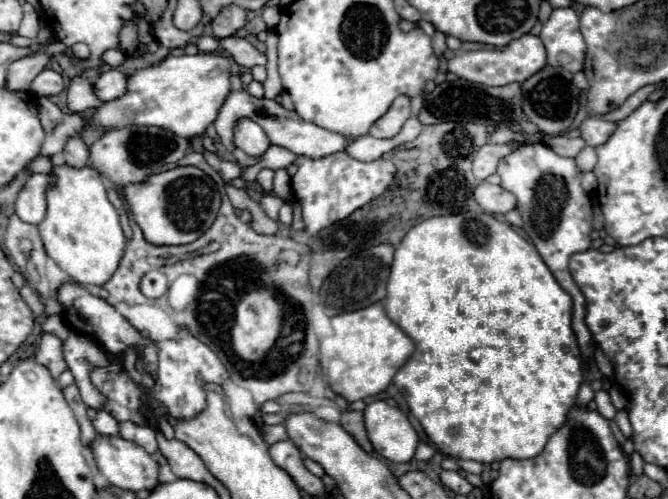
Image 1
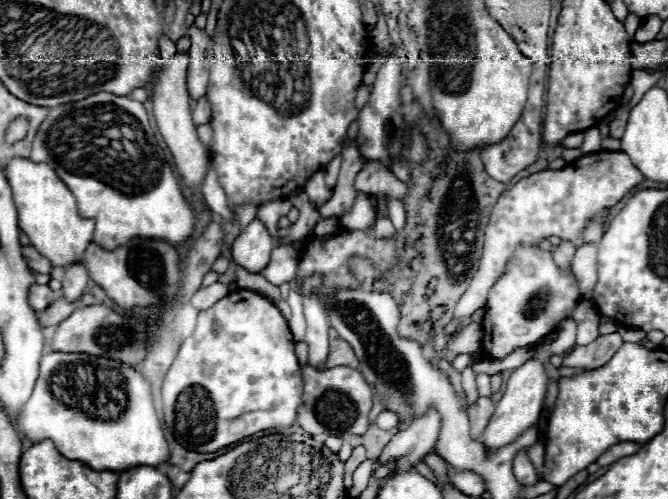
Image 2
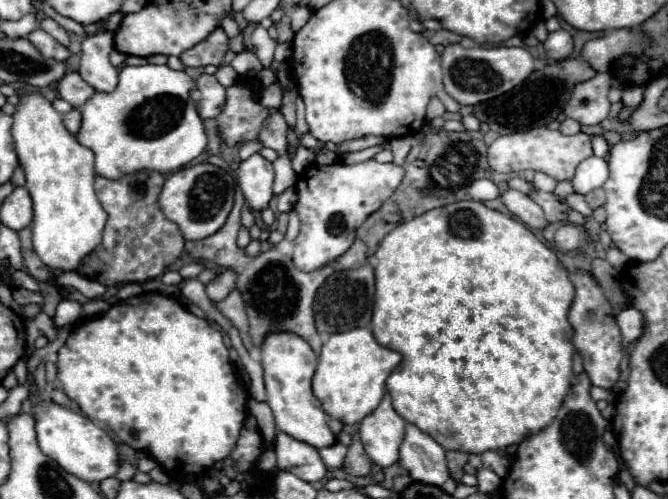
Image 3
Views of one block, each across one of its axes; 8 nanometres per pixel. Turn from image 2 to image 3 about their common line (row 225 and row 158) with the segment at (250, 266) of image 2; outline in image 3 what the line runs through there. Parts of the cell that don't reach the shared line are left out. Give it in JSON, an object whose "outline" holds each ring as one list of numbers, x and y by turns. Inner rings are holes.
{"outline":[[260,154,250,156,238,166,238,186,246,198,246,204,252,210,268,208,272,200,274,186,274,168]]}

